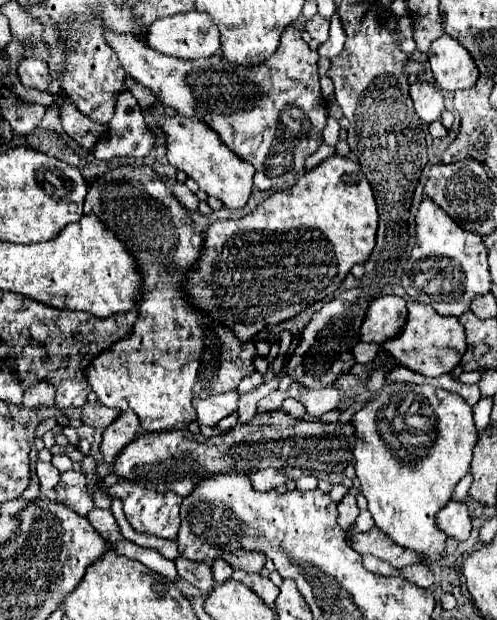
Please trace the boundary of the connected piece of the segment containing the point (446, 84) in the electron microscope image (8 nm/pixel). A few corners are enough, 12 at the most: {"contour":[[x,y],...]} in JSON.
{"contour":[[446,34],[428,62],[442,90],[472,88],[478,70],[468,50]]}

